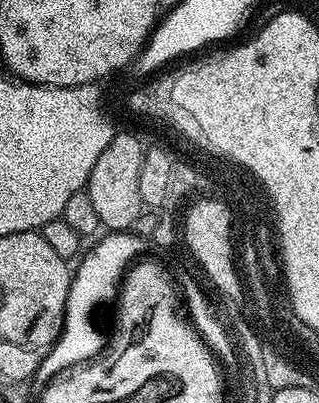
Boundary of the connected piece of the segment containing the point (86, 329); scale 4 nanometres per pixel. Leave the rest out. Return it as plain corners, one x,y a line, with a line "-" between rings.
110,232
95,247
91,248
87,255
85,253
80,258
82,261
78,267
76,264
69,297
66,298
63,331
42,356
33,380
35,385
38,384
39,387
48,385
57,376
88,362
104,350
105,337
104,334
102,337
95,325
93,315
103,303
109,300
112,302
116,298
121,280
132,261
137,257
135,255
143,252
146,247
149,247
146,238
141,238
131,232

